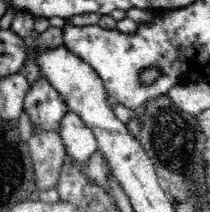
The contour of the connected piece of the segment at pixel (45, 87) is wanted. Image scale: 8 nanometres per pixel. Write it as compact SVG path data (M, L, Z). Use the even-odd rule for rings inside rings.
M41 70L25 94L23 111L28 115L32 135L42 132L60 134L62 118L68 112L73 112L60 96L60 92L43 76Z

